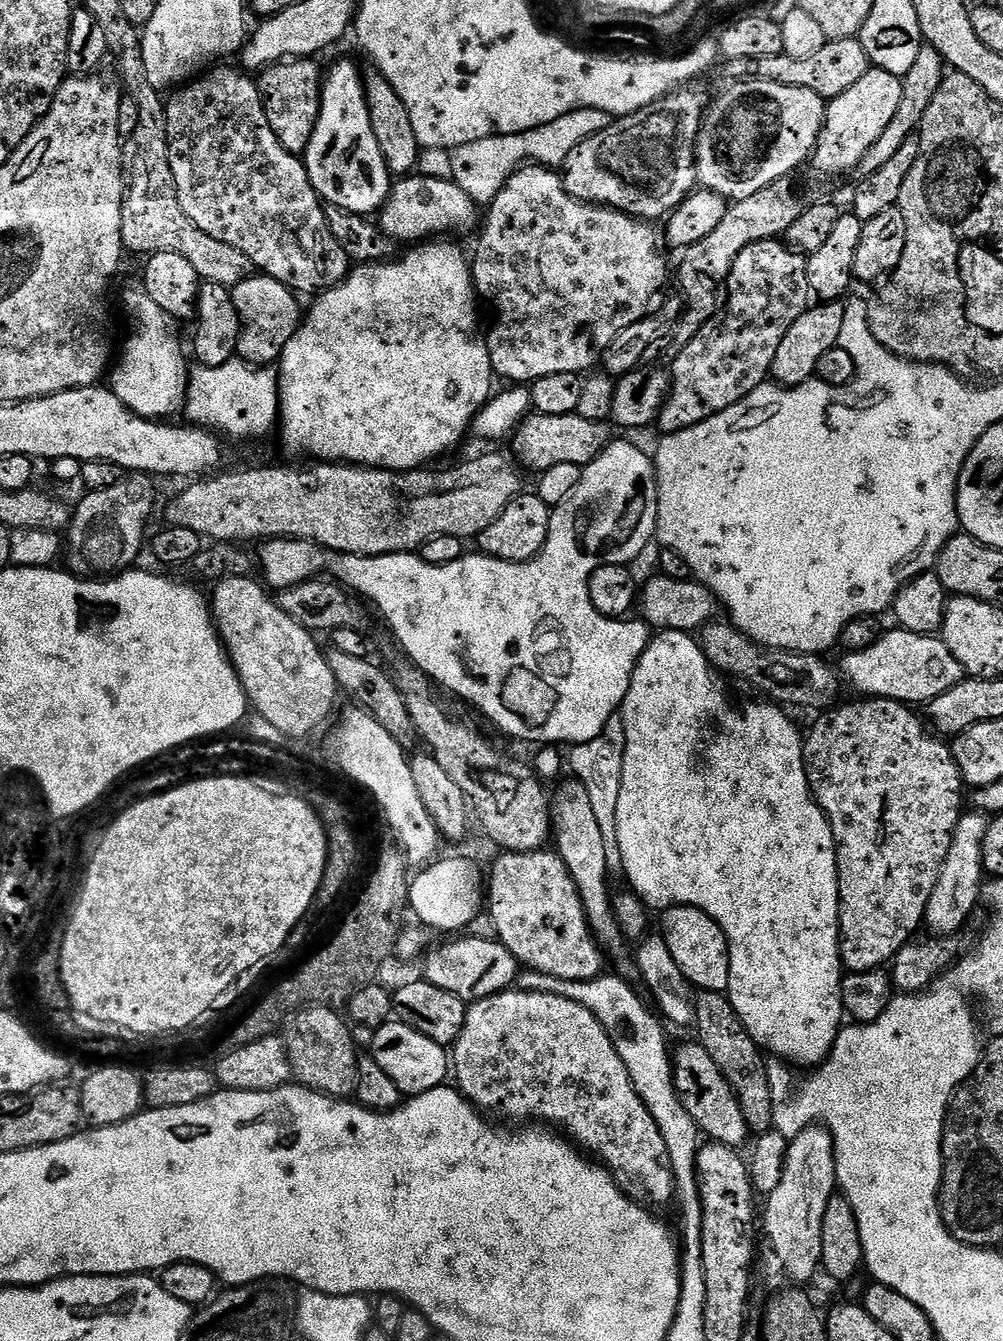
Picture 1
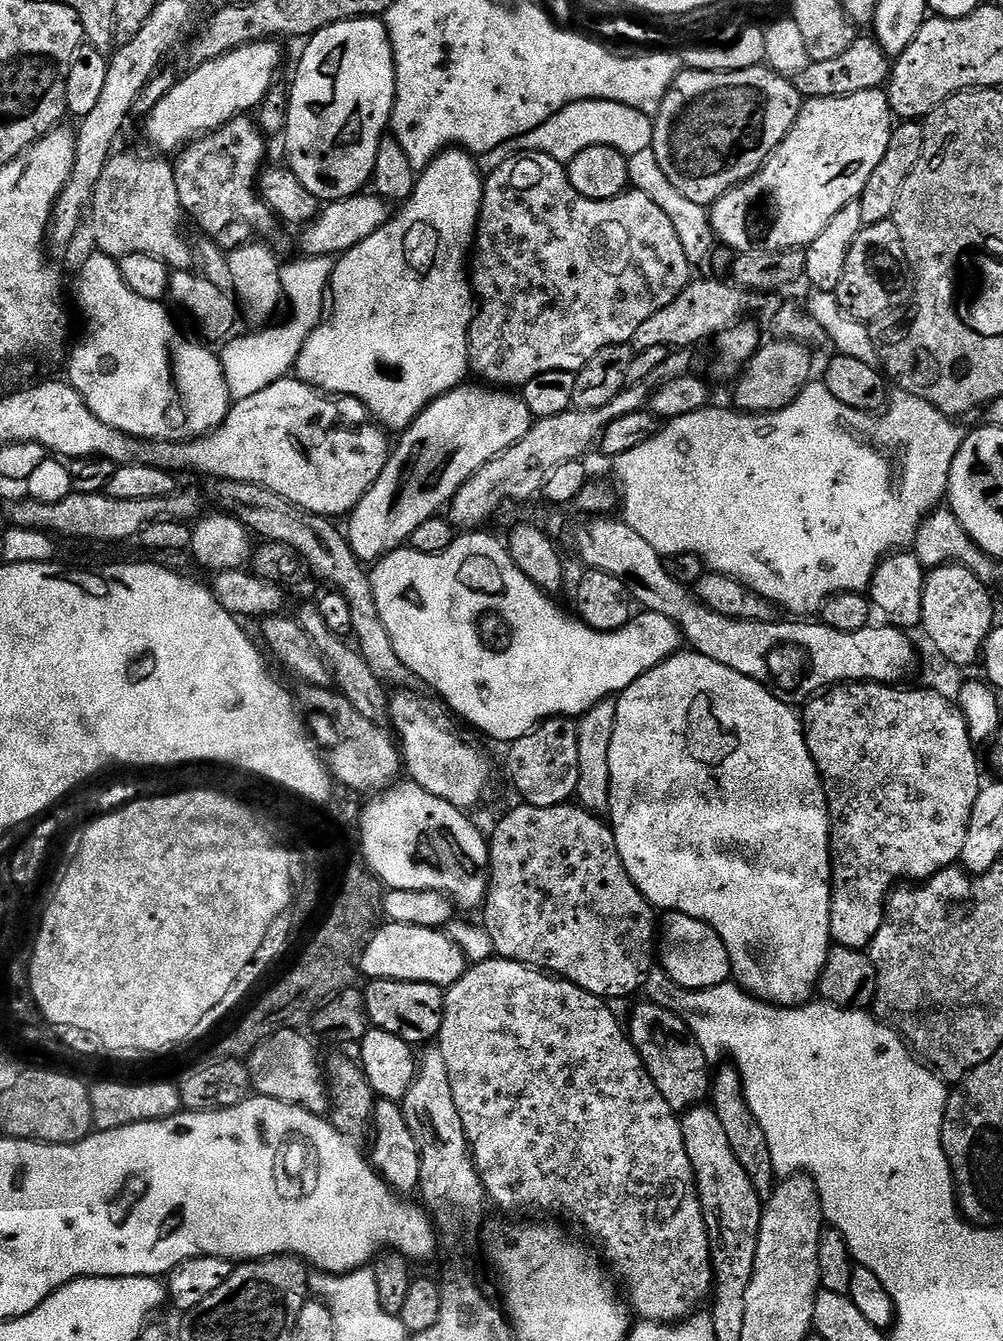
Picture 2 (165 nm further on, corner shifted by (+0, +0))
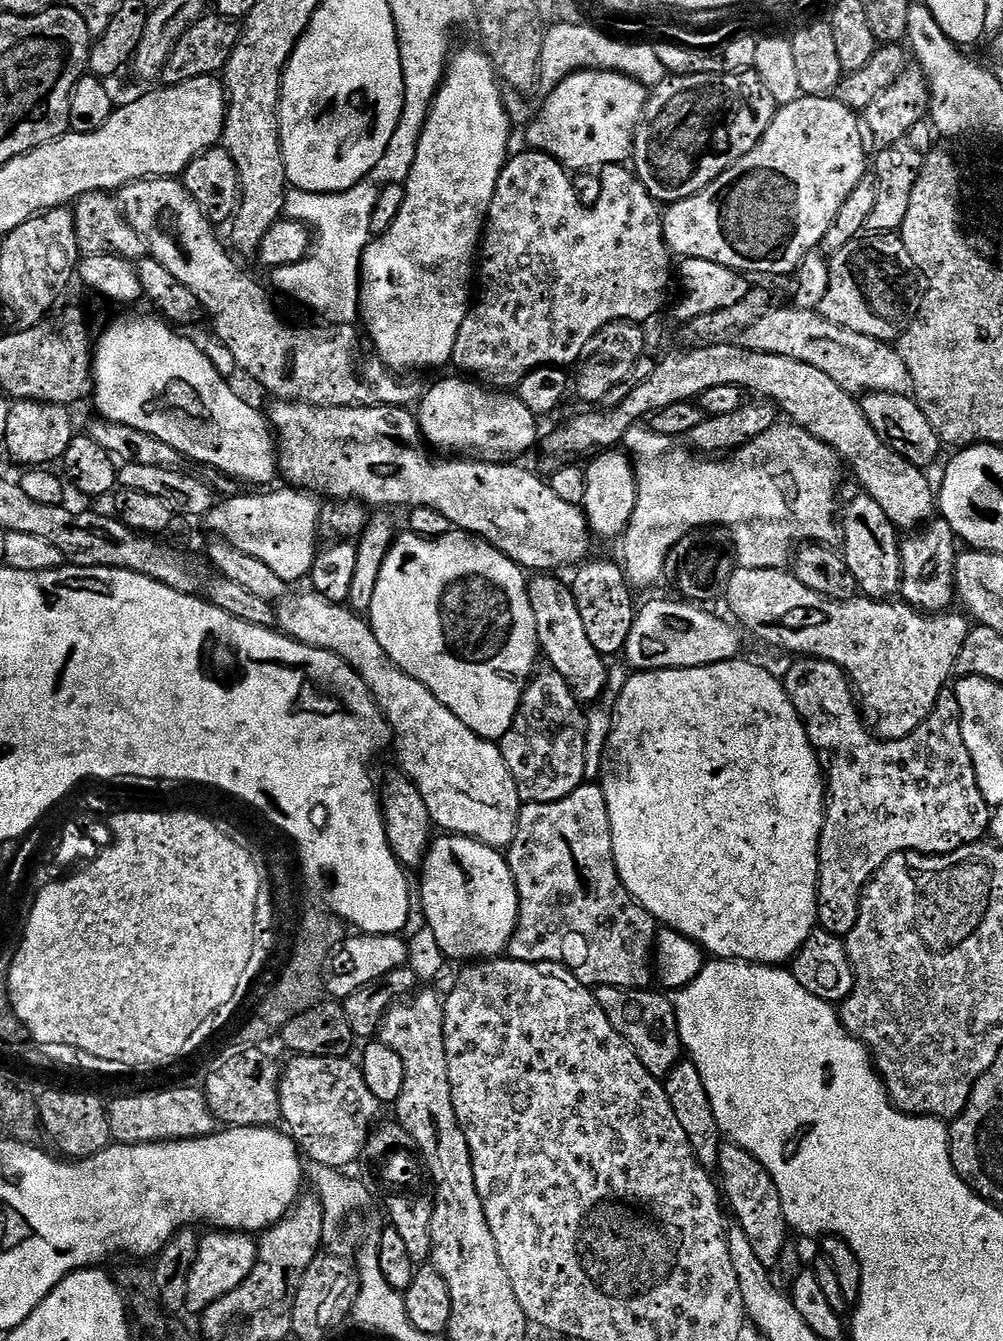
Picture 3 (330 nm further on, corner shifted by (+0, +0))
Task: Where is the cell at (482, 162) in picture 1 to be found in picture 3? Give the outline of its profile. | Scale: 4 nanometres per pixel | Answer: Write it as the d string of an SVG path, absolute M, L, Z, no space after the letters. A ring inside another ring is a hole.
M585 70L570 74L556 88L547 93L540 117L527 125L529 149L545 152L573 173L605 168L607 164L624 164L632 155L632 139L644 117L649 89L623 72L598 72Z

